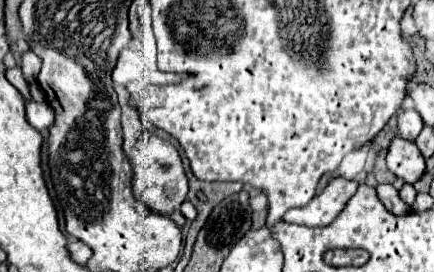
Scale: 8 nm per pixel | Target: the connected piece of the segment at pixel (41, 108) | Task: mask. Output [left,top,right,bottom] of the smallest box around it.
[26,101,54,131]

